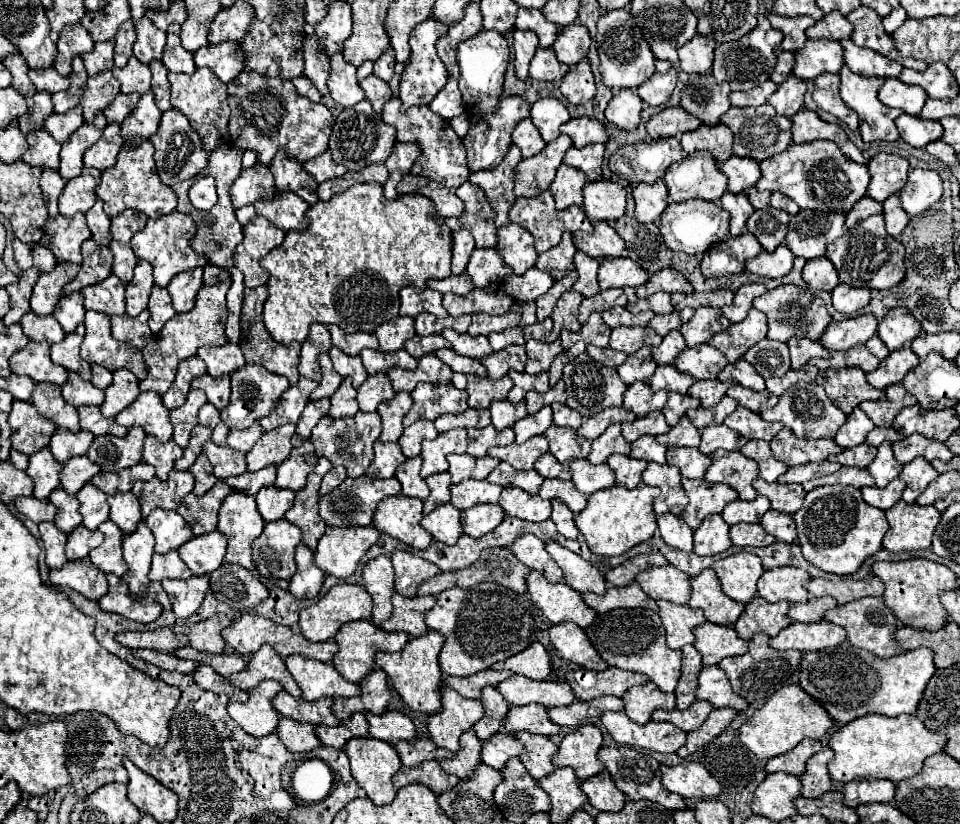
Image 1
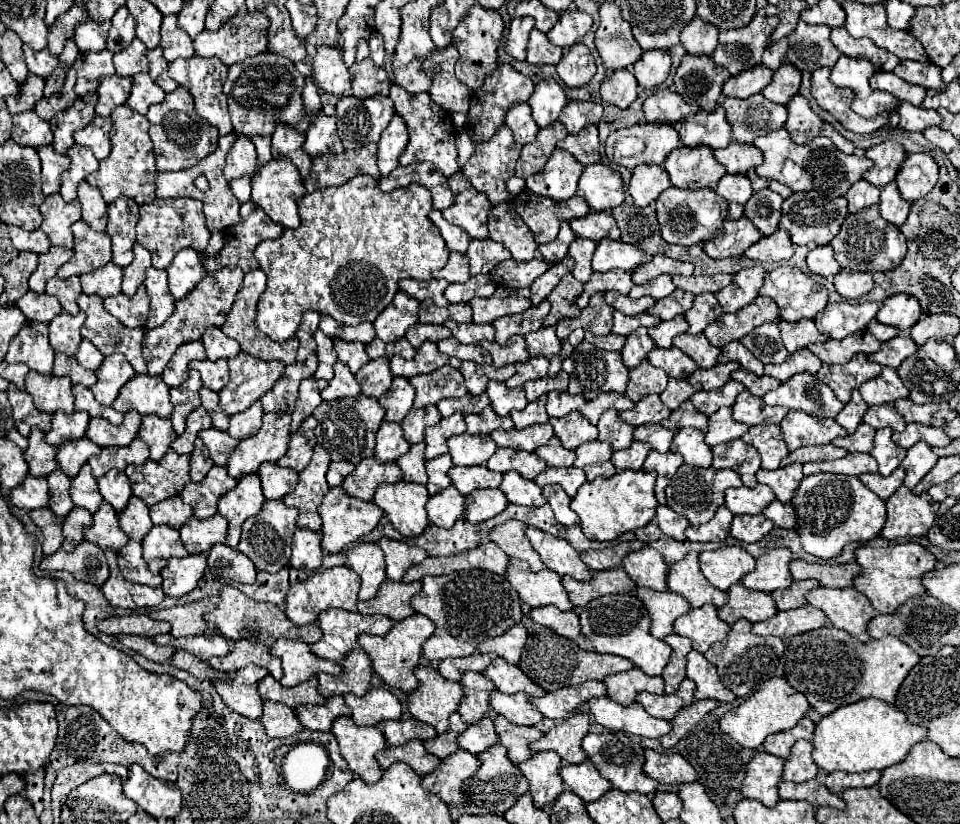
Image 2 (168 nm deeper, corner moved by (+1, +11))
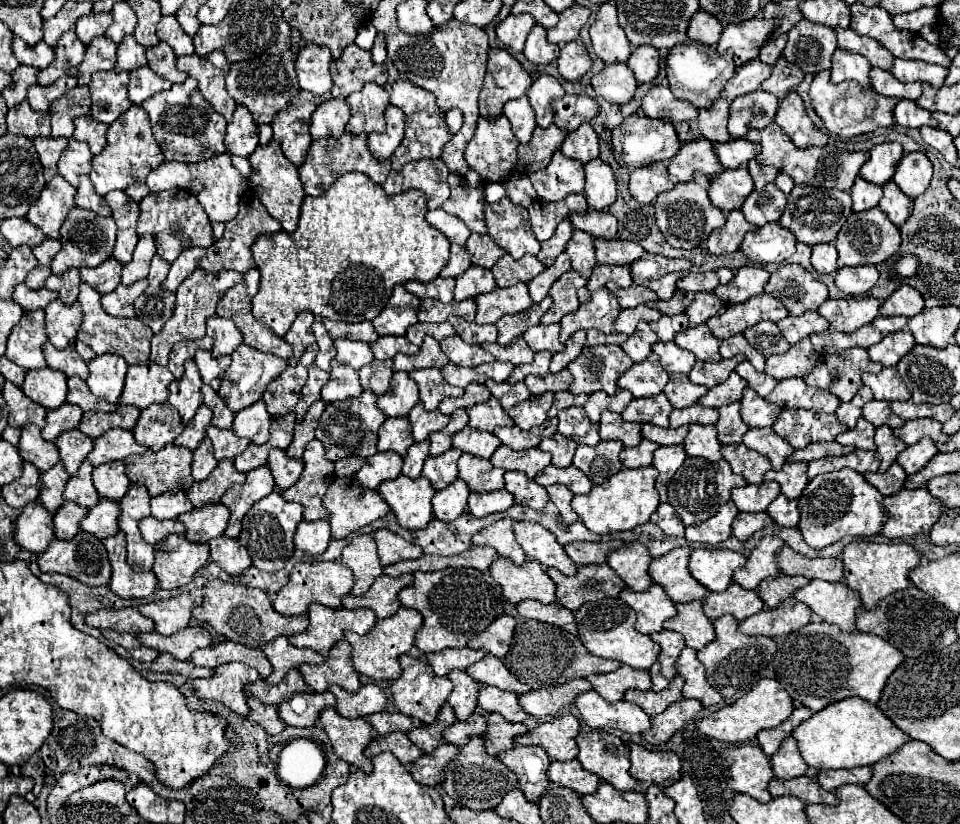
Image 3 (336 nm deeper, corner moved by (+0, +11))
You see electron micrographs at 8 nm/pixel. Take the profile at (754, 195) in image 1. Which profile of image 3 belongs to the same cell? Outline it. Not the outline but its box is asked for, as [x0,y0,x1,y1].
[748,160,778,188]

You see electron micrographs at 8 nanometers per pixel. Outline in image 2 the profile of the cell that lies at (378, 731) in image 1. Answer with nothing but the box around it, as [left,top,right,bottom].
[345,690,401,726]

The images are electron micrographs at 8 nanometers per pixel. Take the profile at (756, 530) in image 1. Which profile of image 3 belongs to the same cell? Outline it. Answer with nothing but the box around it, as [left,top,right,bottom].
[732,512,772,542]

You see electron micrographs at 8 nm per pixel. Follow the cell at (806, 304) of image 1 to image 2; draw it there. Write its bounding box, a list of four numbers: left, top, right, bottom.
[759,266,827,320]

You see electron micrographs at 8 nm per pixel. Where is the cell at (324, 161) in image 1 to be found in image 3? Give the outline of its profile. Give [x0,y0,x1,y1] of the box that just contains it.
[310,100,350,140]

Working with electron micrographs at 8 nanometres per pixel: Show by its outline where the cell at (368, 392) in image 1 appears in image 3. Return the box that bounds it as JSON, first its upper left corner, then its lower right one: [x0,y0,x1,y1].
[360,360,392,394]

